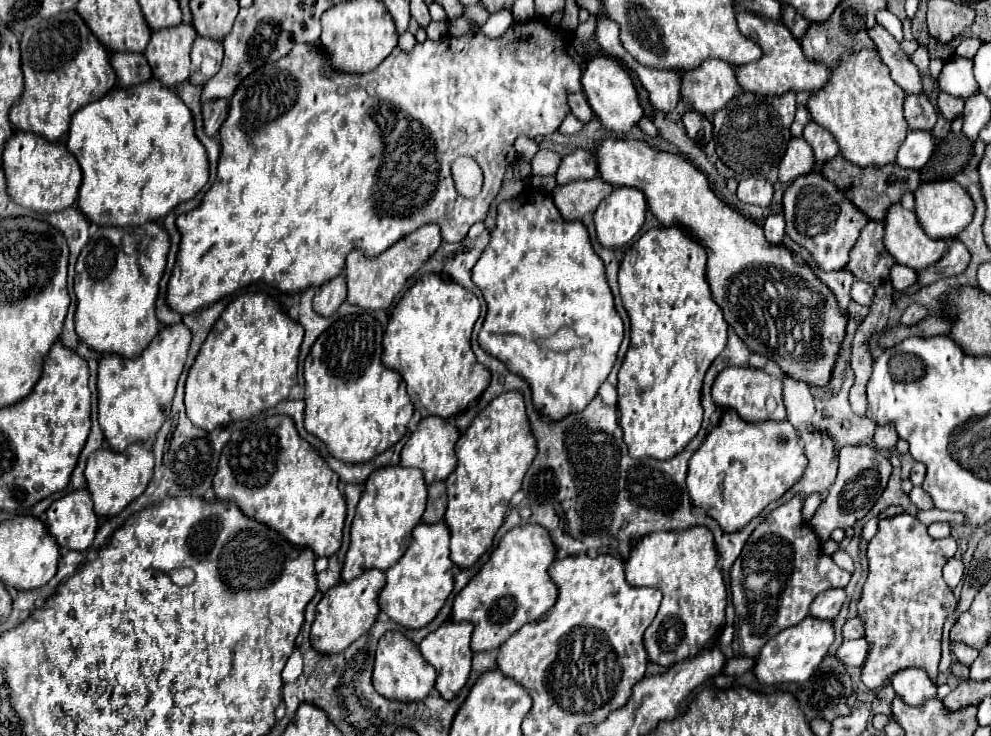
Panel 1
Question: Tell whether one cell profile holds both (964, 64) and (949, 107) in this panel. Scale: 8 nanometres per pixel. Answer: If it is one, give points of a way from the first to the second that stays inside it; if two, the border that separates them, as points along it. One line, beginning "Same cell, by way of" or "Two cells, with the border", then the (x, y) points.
Two cells, with the border (940, 92), (952, 95), (952, 97), (955, 98), (963, 99), (965, 102)

